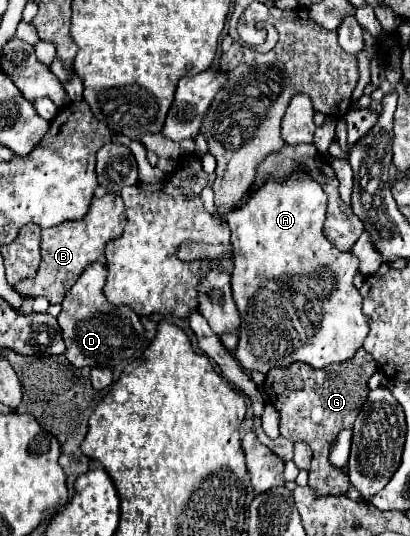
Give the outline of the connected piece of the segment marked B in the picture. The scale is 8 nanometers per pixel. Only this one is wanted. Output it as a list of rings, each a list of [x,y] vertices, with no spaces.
[[[104,195],[98,199],[98,203],[92,203],[92,207],[84,219],[64,221],[56,227],[42,229],[40,273],[36,275],[36,281],[22,281],[22,285],[16,285],[16,289],[30,297],[44,295],[50,303],[60,303],[90,263],[104,261],[106,243],[110,239],[120,237],[124,233],[126,223],[128,223],[128,217],[126,217],[126,207],[122,203],[122,197]]]

